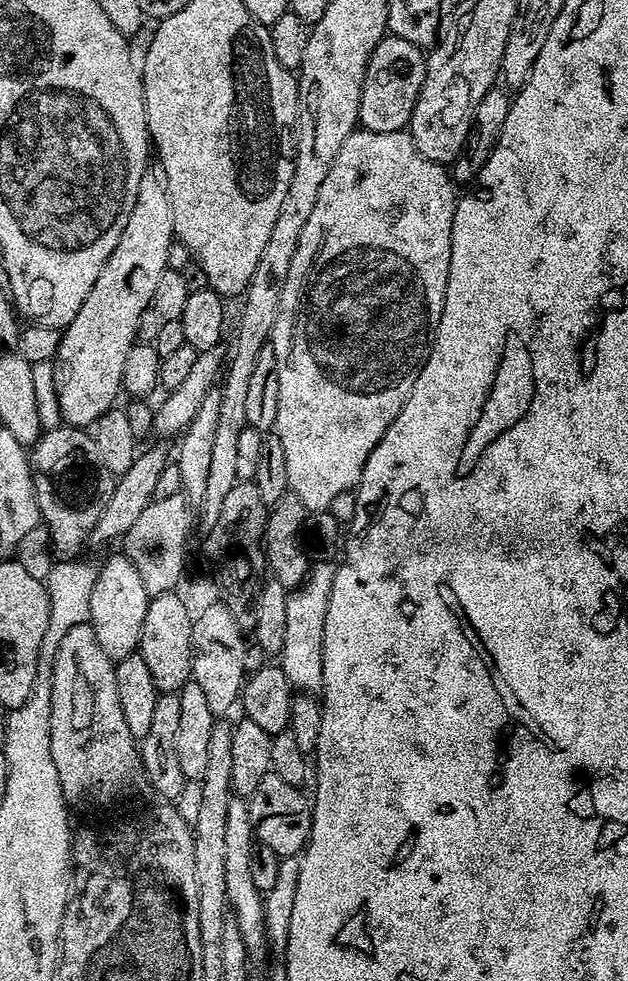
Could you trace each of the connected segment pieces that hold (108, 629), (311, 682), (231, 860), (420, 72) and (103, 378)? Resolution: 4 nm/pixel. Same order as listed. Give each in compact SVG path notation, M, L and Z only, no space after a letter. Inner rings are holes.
M117 554L110 557L104 565L99 565L90 594L88 619L94 630L94 638L98 638L98 646L106 650L112 661L126 658L139 649L142 622L146 622L149 599L146 586L142 586L142 578L128 556Z
M316 560L308 569L308 577L299 588L288 593L286 602L286 642L278 654L280 669L286 674L293 689L304 694L316 694L323 689L322 642L326 630L326 608L330 590L334 586L336 564L331 560Z
M232 798L226 813L226 894L231 915L236 917L239 933L245 942L249 961L256 962L270 952L268 942L268 927L264 917L264 896L254 886L250 875L250 854L254 843L252 819L248 809L247 799Z
M391 34L385 35L384 40L374 46L374 54L370 54L370 62L366 66L362 102L358 106L359 127L366 132L405 131L412 123L412 111L426 78L427 65L425 53L414 46L414 42L406 42L406 38Z
M156 166L142 174L142 182L138 182L138 198L134 202L134 210L130 210L126 230L122 230L122 238L118 238L118 246L114 246L110 258L106 258L90 294L86 294L86 302L82 302L82 310L78 310L78 314L74 314L72 321L61 331L56 358L51 361L51 366L60 418L65 425L74 428L95 425L97 418L117 403L116 395L121 395L124 383L122 369L126 367L126 354L130 354L133 344L137 343L138 318L142 318L142 310L152 306L158 277L169 268L168 255L173 239L166 174L163 168Z

